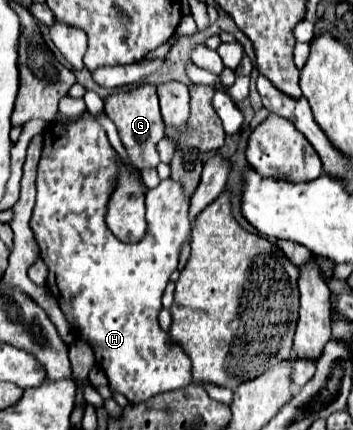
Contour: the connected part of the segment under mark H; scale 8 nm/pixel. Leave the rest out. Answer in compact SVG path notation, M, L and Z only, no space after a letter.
M93 117L69 125L49 123L43 131L43 153L37 167L37 201L31 217L31 229L41 251L41 259L53 271L59 307L77 337L85 339L93 347L97 365L109 379L109 387L115 393L125 395L131 403L145 403L159 393L193 383L189 355L181 345L169 339L169 333L163 331L157 321L159 311L163 309L161 297L169 275L177 269L183 243L191 239L189 201L175 181L161 181L157 189L148 190L145 196L147 235L139 243L121 243L105 223L115 169L115 151Z

